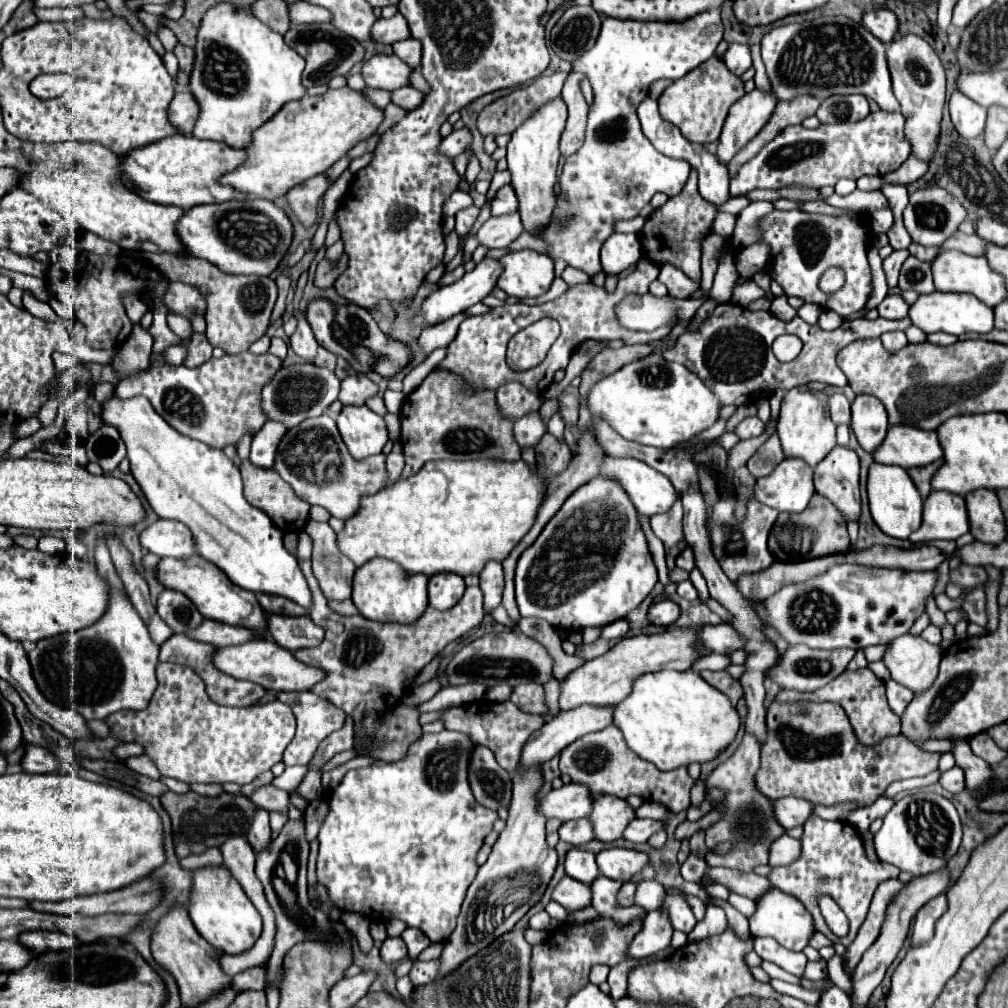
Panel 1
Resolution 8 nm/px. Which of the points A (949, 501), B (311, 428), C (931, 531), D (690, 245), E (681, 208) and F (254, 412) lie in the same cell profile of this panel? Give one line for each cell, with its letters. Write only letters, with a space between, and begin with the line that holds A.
A C
B
D E
F

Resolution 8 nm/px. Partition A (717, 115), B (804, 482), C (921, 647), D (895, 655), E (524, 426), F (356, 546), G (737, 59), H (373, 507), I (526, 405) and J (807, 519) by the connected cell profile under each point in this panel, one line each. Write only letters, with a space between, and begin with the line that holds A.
A
B
C D
E
F H
G
I
J

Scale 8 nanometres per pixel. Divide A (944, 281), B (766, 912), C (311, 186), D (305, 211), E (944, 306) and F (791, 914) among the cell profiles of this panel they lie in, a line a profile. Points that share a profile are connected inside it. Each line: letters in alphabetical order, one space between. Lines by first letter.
A
B F
C D
E

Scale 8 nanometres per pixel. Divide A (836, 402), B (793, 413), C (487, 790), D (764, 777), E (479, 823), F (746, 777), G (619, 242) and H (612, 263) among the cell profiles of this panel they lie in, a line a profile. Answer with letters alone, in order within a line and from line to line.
A
B
C
D
E
F
G H

